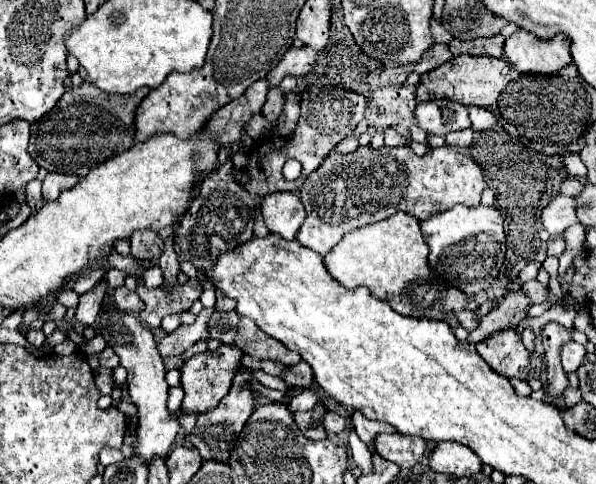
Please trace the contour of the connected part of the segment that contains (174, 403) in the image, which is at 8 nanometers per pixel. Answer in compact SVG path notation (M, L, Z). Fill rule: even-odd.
M170 387L167 407L171 413L176 412L177 408L181 407L181 398L184 397L183 389L179 387Z

